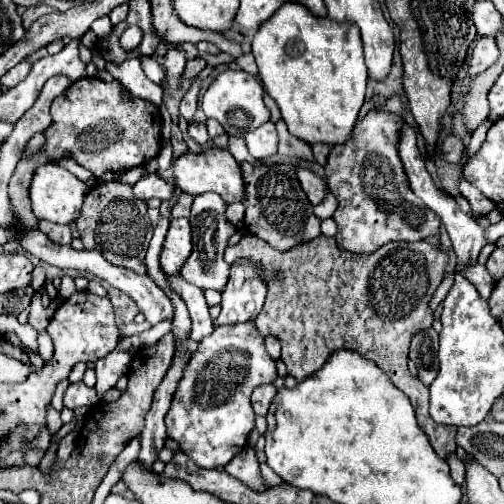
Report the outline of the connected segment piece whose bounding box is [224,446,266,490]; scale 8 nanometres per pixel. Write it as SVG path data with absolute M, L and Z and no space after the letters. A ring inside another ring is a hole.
M248 446L244 448L238 456L234 456L234 460L230 460L230 464L224 466L224 470L238 478L240 482L244 482L246 486L254 488L254 490L266 490L262 478L260 478L260 468L258 468L258 460L254 450Z

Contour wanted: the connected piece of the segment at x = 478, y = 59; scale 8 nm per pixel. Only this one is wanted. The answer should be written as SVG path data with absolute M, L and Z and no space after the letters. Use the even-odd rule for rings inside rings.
M478 36L468 56L468 74L476 76L484 72L488 66L492 66L498 60L498 56L500 52L498 52L496 40L492 36Z

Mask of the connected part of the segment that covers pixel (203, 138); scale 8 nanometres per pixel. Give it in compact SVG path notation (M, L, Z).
M204 122L190 124L190 126L188 126L188 134L190 134L190 136L196 140L196 142L200 142L200 144L206 144L206 142L210 140L208 130L206 130L206 124L204 124Z

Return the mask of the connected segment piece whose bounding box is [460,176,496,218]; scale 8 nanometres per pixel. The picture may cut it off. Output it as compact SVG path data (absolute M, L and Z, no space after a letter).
M460 176L460 194L470 202L472 218L484 216L484 214L488 214L488 212L492 212L492 210L496 208L494 202L490 202L476 186L472 186L464 176Z

